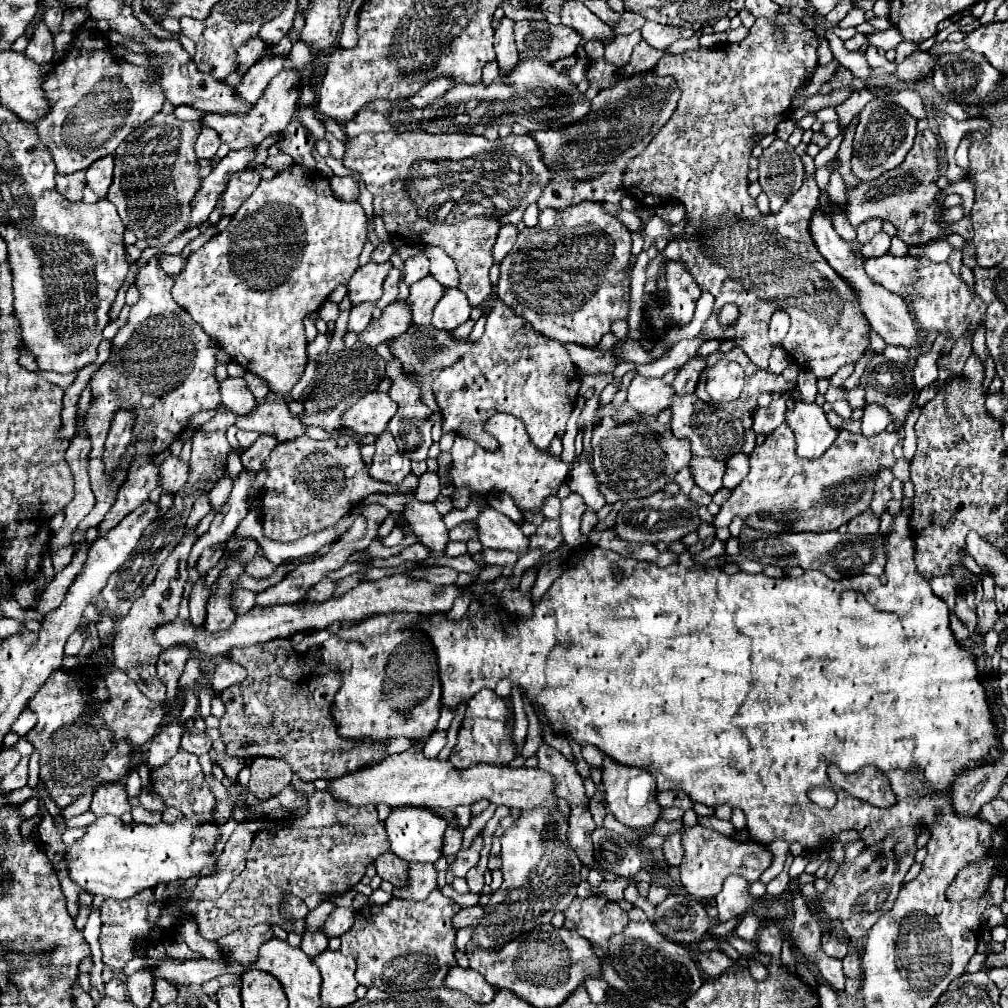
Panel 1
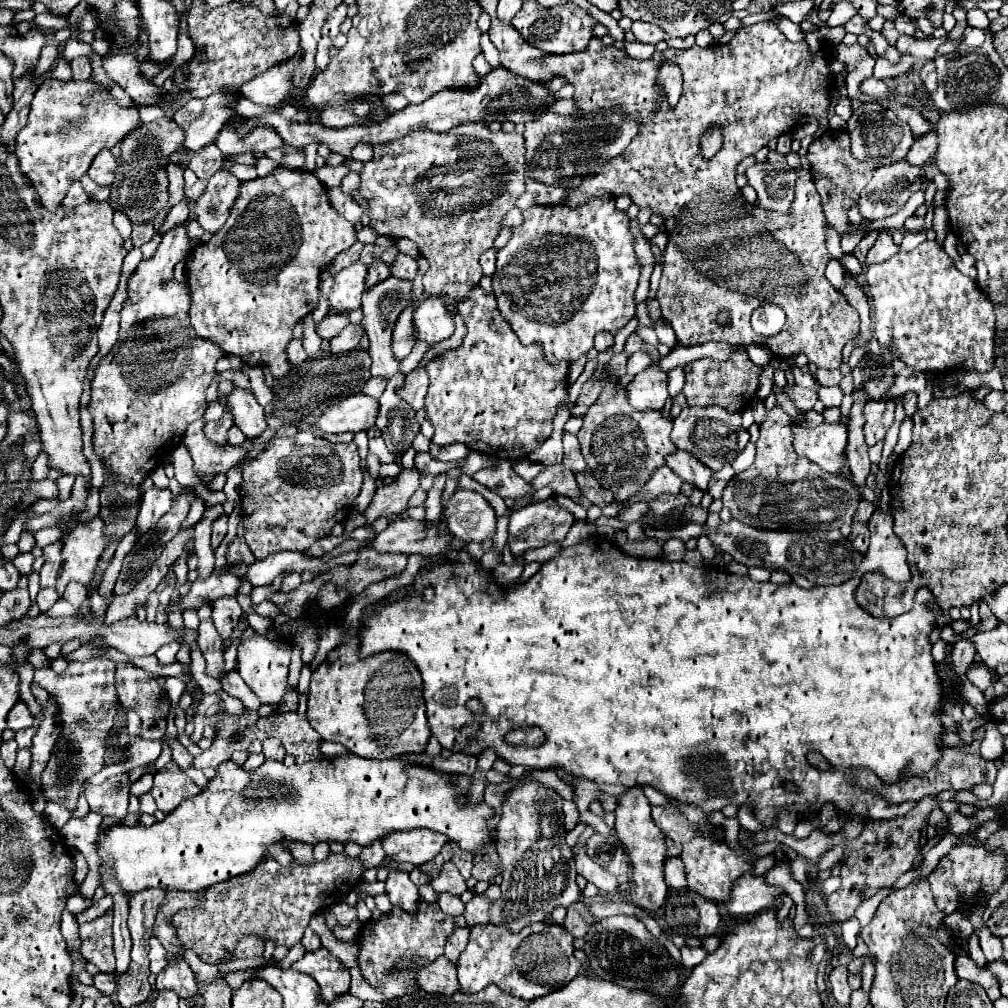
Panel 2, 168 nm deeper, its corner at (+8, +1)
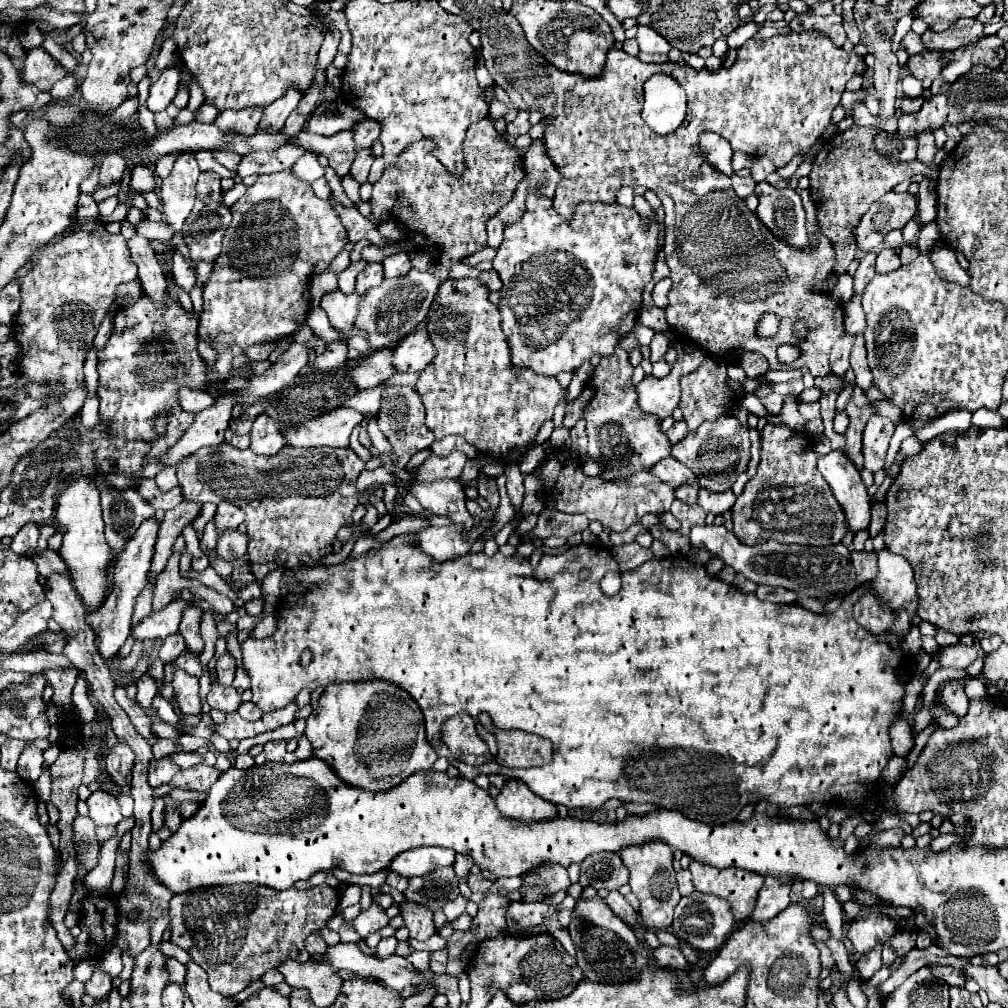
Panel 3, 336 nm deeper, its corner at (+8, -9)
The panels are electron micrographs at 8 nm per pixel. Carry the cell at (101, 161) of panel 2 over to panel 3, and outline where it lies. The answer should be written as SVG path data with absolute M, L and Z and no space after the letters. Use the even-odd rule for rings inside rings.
M119 153L105 155L103 165L101 165L101 173L99 173L101 185L113 185L113 183L121 181L125 169L127 169L127 159L123 155L119 155Z

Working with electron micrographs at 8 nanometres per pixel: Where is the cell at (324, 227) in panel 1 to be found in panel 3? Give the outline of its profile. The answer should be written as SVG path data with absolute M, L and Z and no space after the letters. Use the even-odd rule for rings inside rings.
M291 171L261 175L241 201L231 207L233 221L223 237L223 251L211 279L203 289L203 315L199 337L213 343L217 335L231 333L241 349L263 341L281 341L305 323L309 313L309 277L319 261L331 263L347 243L345 227L333 211L329 199L315 197L311 183L297 179Z

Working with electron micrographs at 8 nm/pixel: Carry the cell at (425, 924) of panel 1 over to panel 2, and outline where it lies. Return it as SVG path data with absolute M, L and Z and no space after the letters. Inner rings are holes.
M419 901L417 913L405 913L403 909L393 907L391 913L363 923L357 935L357 965L363 981L367 981L377 993L385 995L387 999L405 995L409 987L417 985L417 969L423 969L425 965L429 965L429 961L435 961L443 955L445 941L453 933L453 929L455 917L443 913L437 903L427 901Z

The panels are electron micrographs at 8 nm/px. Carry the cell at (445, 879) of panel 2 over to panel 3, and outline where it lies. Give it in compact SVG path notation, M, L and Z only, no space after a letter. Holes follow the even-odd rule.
M459 895L455 901L449 901L449 903L443 907L443 913L447 915L449 921L453 921L453 919L457 919L459 915L465 913L465 907L467 907L467 899L465 899L463 895Z

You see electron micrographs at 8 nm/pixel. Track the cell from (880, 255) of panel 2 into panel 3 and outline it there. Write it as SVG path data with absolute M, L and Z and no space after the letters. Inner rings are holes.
M883 249L877 255L877 273L889 273L901 265L899 255L893 249Z

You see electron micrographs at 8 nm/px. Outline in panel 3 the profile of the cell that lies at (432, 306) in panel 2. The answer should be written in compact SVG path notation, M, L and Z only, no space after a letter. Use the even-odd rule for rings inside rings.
M421 329L397 341L393 351L393 367L399 373L419 373L435 357L435 345Z

